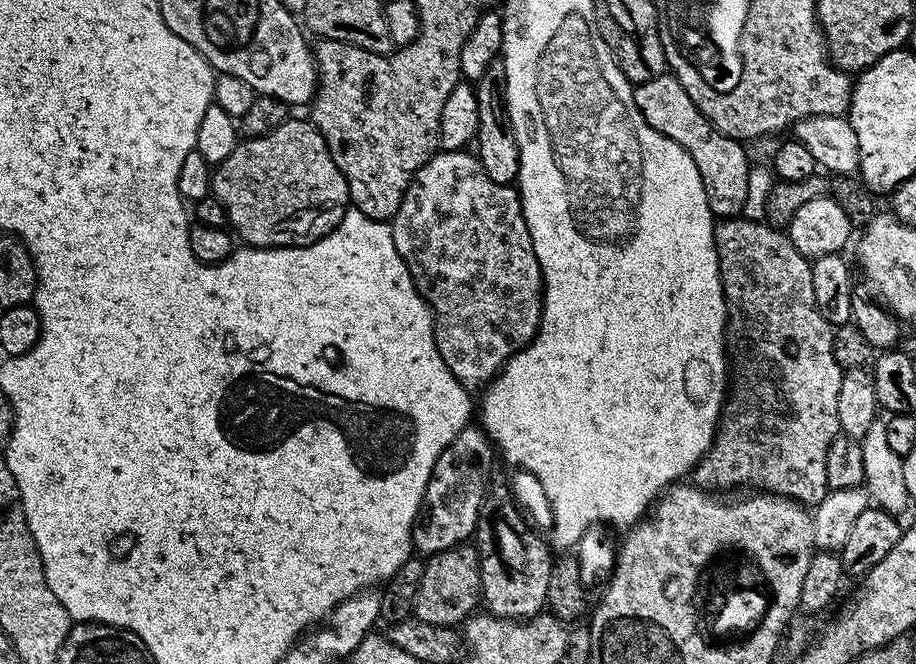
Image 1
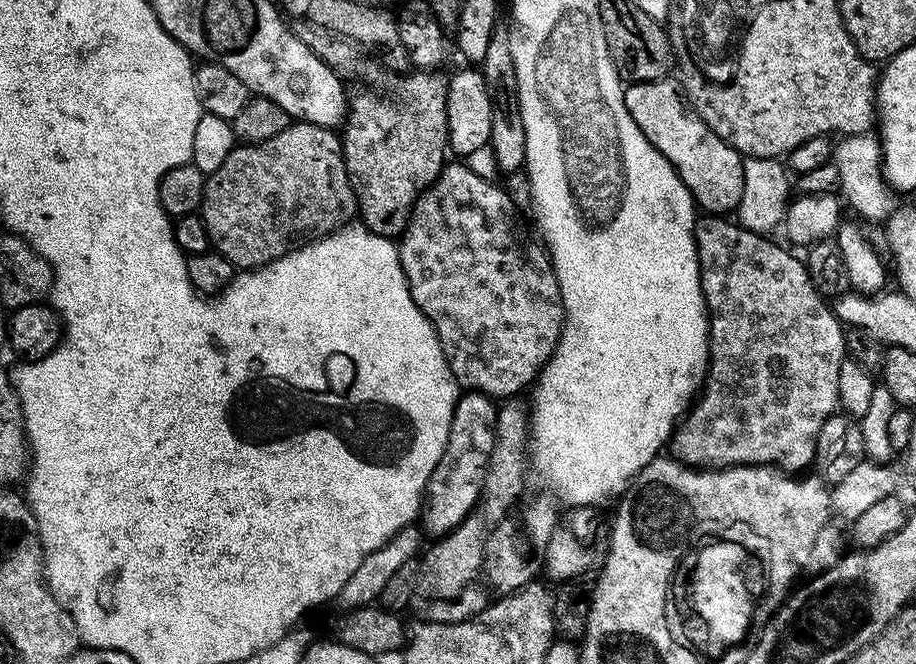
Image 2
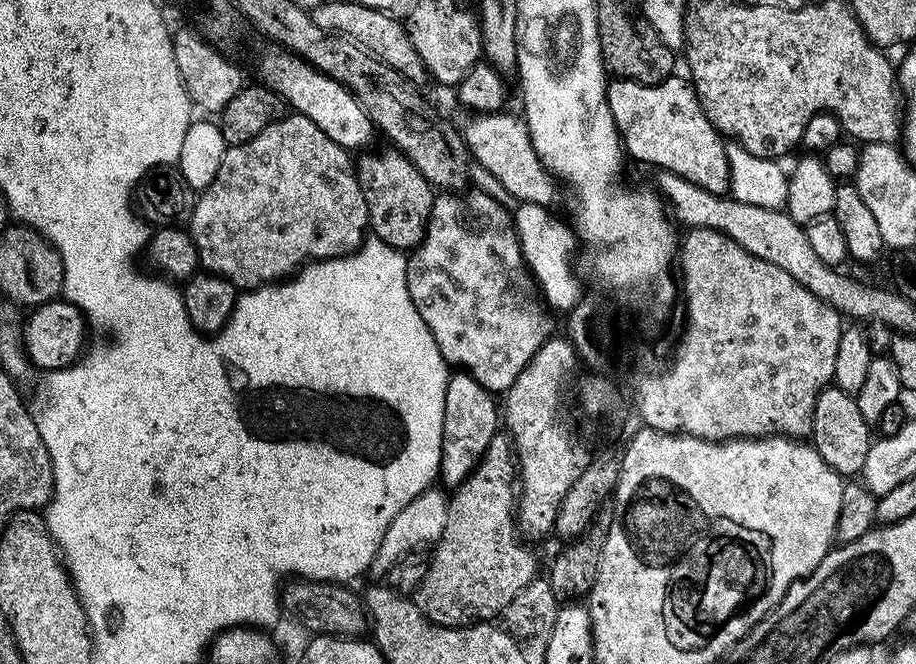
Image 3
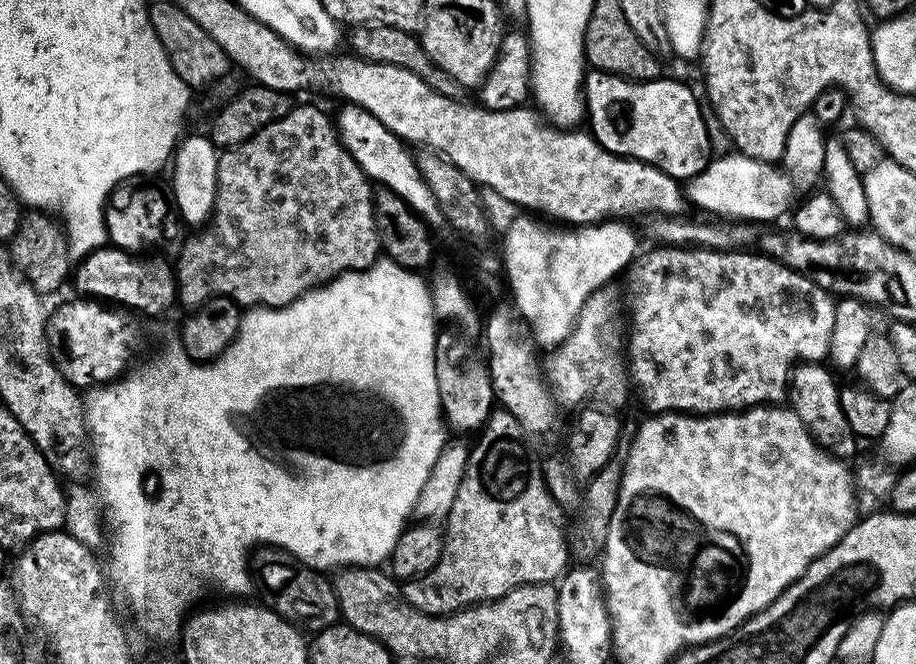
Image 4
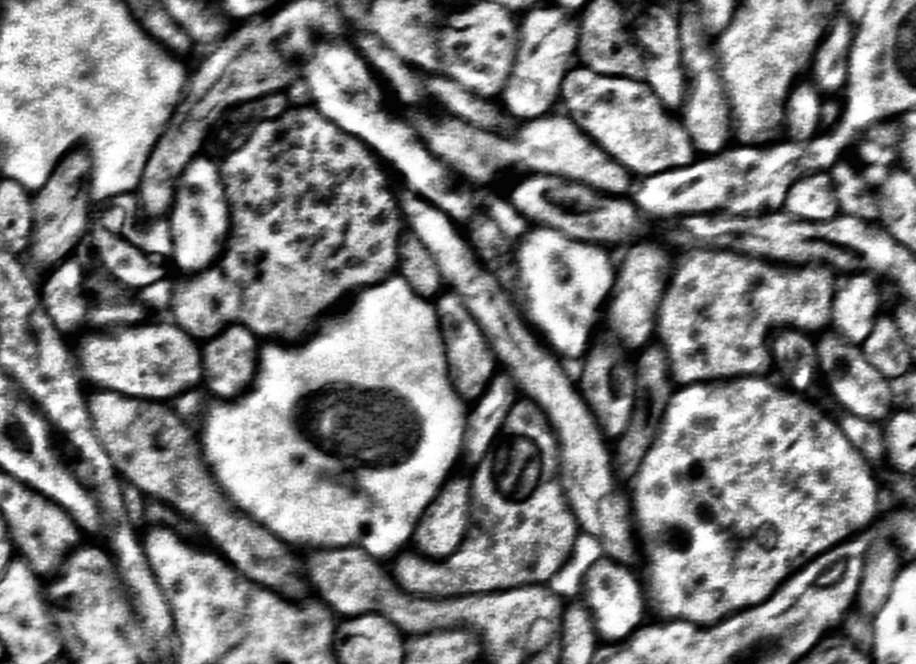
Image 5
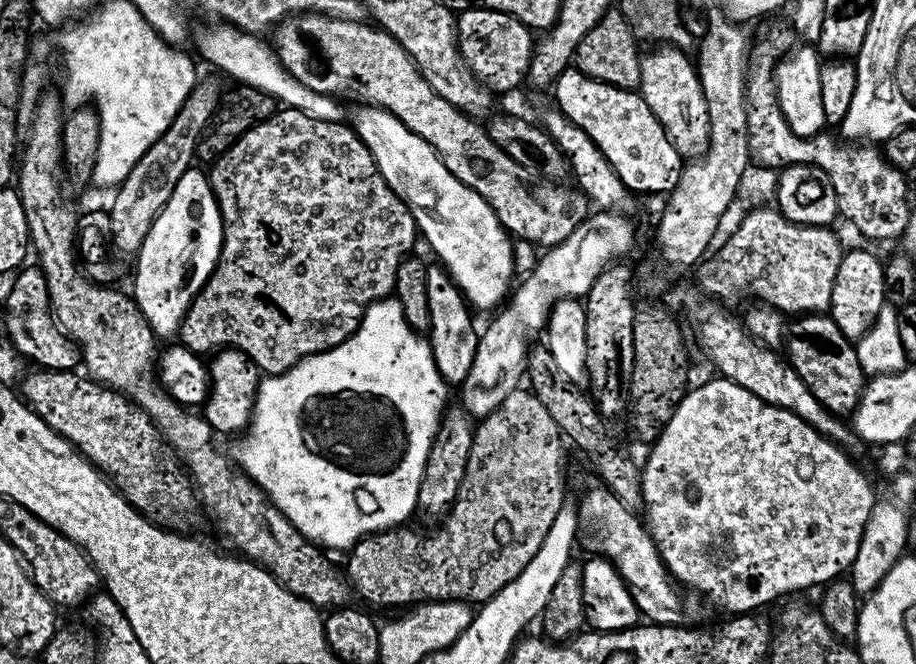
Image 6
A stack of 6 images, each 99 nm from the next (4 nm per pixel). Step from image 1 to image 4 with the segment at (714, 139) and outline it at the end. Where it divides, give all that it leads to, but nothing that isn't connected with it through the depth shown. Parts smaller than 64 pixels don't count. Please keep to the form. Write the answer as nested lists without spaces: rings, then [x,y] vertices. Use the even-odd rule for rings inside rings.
[[[595,70],[584,77],[584,107],[586,120],[592,123],[591,135],[607,152],[615,156],[626,156],[652,164],[668,176],[687,182],[703,172],[713,159],[712,140],[708,137],[708,124],[700,113],[700,104],[696,96],[684,84],[676,80],[626,80],[623,76],[610,76]]]

